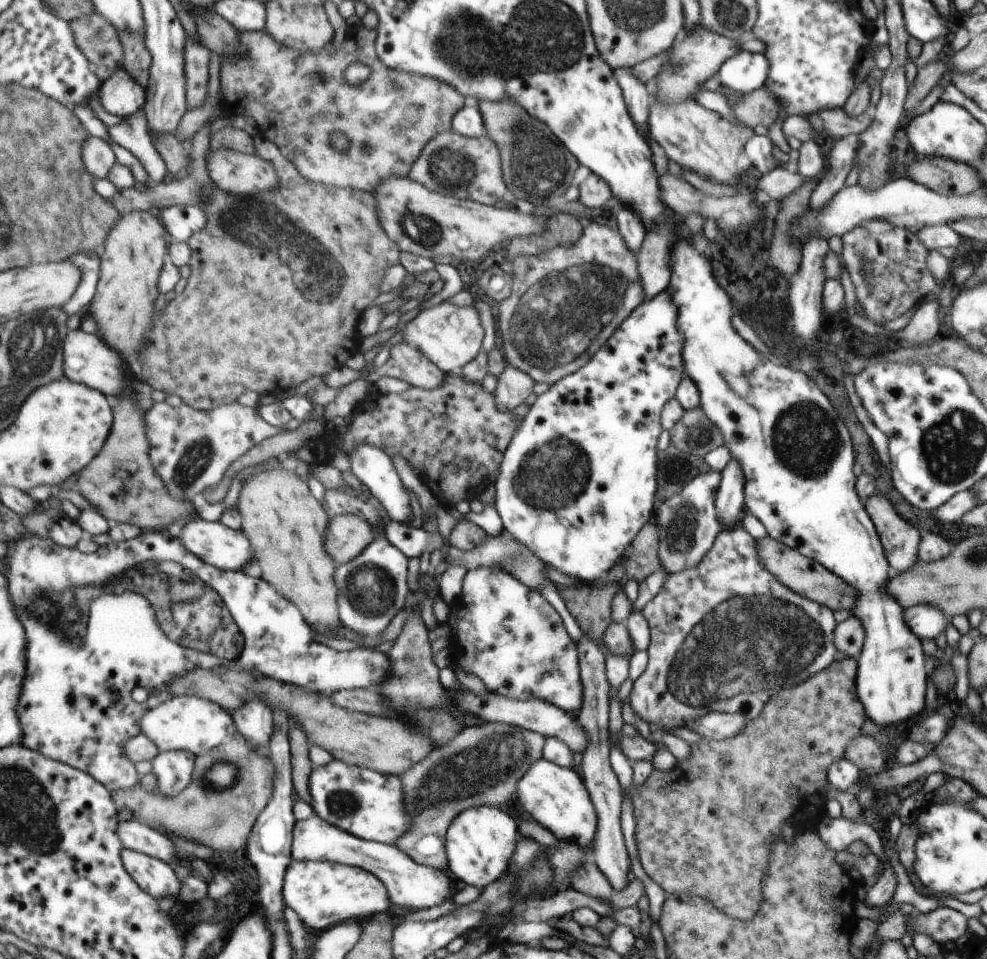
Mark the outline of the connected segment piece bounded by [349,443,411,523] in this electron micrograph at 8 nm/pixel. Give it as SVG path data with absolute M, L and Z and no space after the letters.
M361 443L350 452L349 460L351 470L357 480L365 489L369 489L369 492L384 506L390 520L400 523L405 522L405 518L411 512L409 494L405 492L403 483L392 465L390 456L379 447Z

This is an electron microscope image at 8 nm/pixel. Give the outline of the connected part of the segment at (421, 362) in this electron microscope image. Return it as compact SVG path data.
M405 342L390 348L387 361L374 371L373 377L393 377L417 389L433 390L442 386L445 372L437 368L416 348Z

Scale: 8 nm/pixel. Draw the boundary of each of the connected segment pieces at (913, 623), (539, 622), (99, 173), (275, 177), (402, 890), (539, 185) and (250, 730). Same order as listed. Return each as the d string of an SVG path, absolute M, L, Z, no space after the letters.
M915 605L903 609L903 623L918 639L932 638L944 632L946 616L929 605Z
M478 566L469 569L462 580L460 595L448 605L456 616L455 634L459 642L448 642L454 665L477 676L486 692L510 699L541 699L577 716L583 704L583 683L580 678L578 650L571 640L559 614L537 591L525 586L517 577L501 567Z
M89 135L86 138L84 157L87 170L97 180L107 179L113 166L117 164L117 156L109 142L97 136Z
M225 147L208 152L208 171L214 184L230 195L260 195L280 185L280 176L271 161L258 154L242 153Z
M317 814L308 819L296 821L292 858L295 861L331 861L361 867L363 870L373 873L378 879L381 879L381 882L388 890L390 901L393 901L393 904L398 904L408 909L428 909L429 907L440 905L447 898L452 898L451 894L454 894L456 891L454 889L452 892L451 884L455 880L448 872L440 871L439 869L414 861L413 858L408 857L408 854L404 853L395 844L388 845L387 843L378 843L377 841L366 841L365 839L357 838L357 835L332 825Z
M477 101L485 134L499 148L500 166L507 180L510 198L522 207L546 204L546 199L564 194L578 159L549 130L545 123L529 116L511 101Z
M254 699L231 714L236 718L239 732L261 755L270 756L270 743L276 734L273 711L265 701Z

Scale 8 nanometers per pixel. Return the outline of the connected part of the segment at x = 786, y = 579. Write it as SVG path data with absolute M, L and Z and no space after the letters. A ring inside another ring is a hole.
M766 536L757 539L758 557L761 558L761 564L792 591L803 595L805 598L829 607L831 610L847 610L854 608L858 600L858 592L853 585L846 583L844 579L828 571L820 563L793 550L792 547L785 546L782 542L777 542L771 537Z

